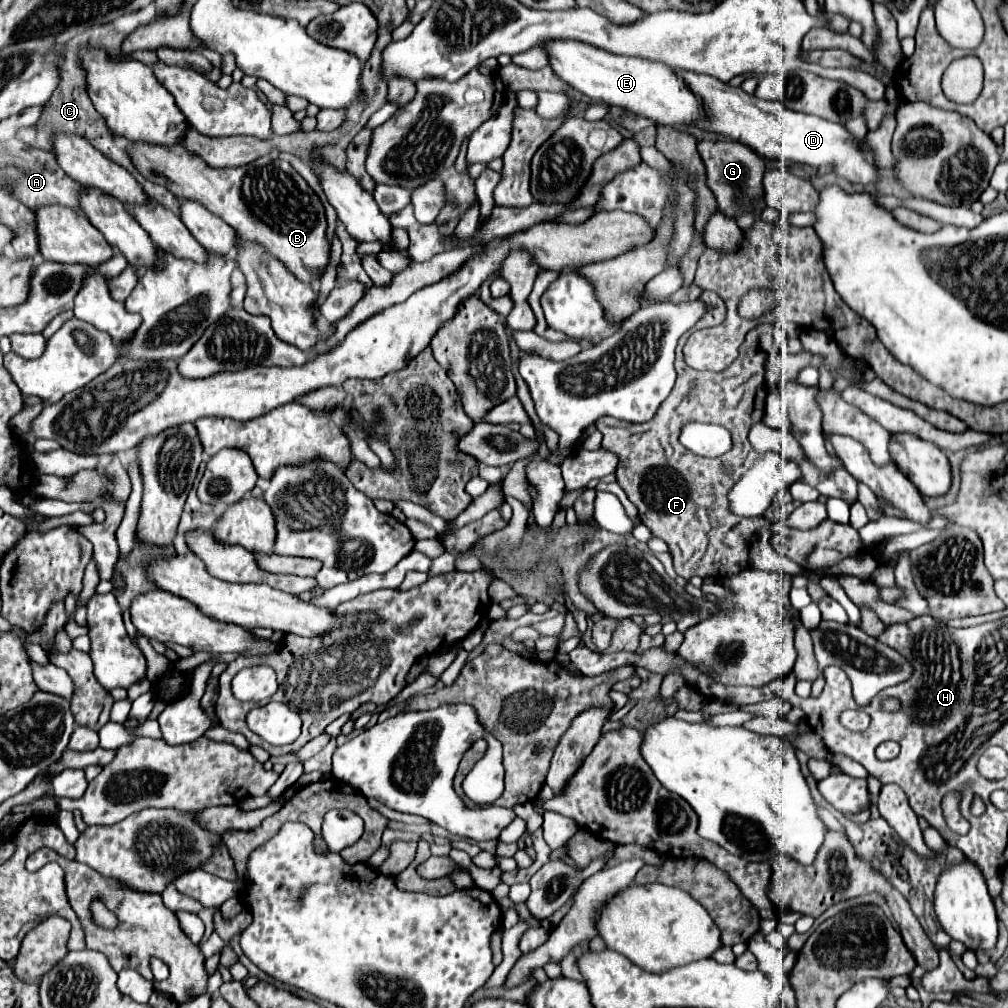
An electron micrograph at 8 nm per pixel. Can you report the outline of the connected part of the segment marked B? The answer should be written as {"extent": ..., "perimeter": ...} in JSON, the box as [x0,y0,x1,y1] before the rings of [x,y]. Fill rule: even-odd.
{"extent":[131,145,331,283],"perimeter":[[[131,145],[131,157],[137,161],[143,177],[167,187],[177,199],[201,203],[207,211],[231,225],[243,241],[259,243],[299,281],[313,283],[325,273],[331,259],[325,207],[287,161],[265,155],[243,167],[213,169],[201,157],[189,157],[181,147],[153,149],[153,145]]]}

